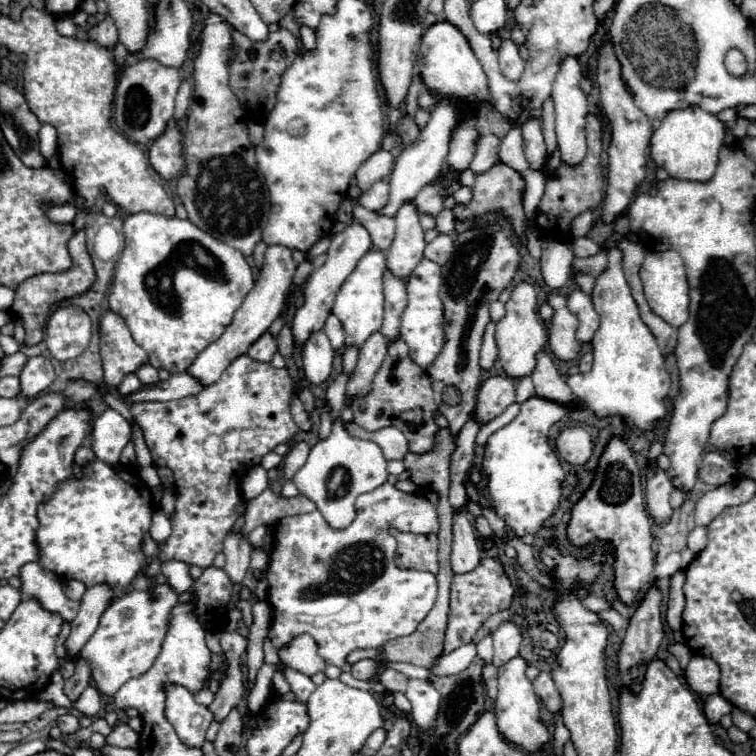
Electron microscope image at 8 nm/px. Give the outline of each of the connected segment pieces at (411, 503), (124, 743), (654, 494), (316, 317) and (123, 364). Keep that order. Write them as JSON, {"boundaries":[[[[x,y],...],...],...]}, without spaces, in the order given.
{"boundaries":[[[[383,483],[381,487],[357,497],[357,517],[345,529],[331,529],[319,511],[281,519],[275,529],[275,543],[267,567],[267,599],[275,609],[275,621],[269,629],[269,641],[277,649],[283,649],[295,637],[307,633],[315,639],[319,655],[325,659],[325,663],[343,667],[349,651],[379,649],[395,637],[413,633],[437,599],[437,581],[433,573],[397,571],[397,543],[391,531],[437,533],[439,521],[435,505],[423,495],[405,495],[391,483]]],[[[115,725],[111,729],[111,733],[107,735],[105,739],[109,745],[115,745],[115,747],[129,747],[129,749],[135,749],[137,747],[137,741],[139,741],[139,735],[129,727],[129,725]]],[[[647,465],[647,507],[657,523],[667,523],[673,513],[669,505],[671,487],[671,479],[661,467],[651,469],[651,465]]],[[[359,223],[349,225],[343,233],[331,235],[331,245],[329,245],[329,251],[327,251],[327,261],[325,261],[325,265],[315,269],[311,273],[311,277],[307,279],[307,285],[305,285],[305,291],[303,291],[305,303],[303,303],[301,309],[297,309],[295,319],[293,319],[293,327],[291,329],[293,329],[293,337],[295,337],[297,343],[303,345],[313,331],[323,329],[323,323],[325,323],[327,315],[331,313],[331,307],[333,307],[333,301],[335,301],[335,295],[337,295],[341,283],[355,269],[357,261],[369,251],[369,247],[371,247],[371,237],[369,237],[369,233]]],[[[107,311],[99,325],[101,335],[101,361],[103,361],[103,381],[109,389],[115,389],[125,375],[135,373],[143,363],[147,363],[147,353],[133,341],[125,319],[113,311]]]]}

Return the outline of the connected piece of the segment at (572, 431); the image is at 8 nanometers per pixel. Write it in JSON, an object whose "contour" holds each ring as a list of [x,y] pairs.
{"contour":[[[567,427],[557,437],[557,455],[571,465],[583,465],[593,451],[589,433],[583,427]]]}

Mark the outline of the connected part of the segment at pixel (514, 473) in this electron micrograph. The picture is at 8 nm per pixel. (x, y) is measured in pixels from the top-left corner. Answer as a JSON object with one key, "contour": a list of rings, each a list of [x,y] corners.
{"contour":[[[531,397],[521,403],[519,415],[509,425],[495,431],[485,445],[483,473],[487,477],[491,505],[507,523],[507,527],[519,537],[527,533],[537,533],[559,507],[565,471],[555,451],[549,447],[547,435],[551,425],[561,421],[573,409],[575,407],[571,405],[549,401],[543,397]]]}

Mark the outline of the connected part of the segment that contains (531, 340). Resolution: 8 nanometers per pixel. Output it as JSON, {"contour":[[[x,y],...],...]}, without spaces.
{"contour":[[[519,283],[505,303],[505,317],[497,323],[495,341],[499,349],[499,363],[509,377],[531,375],[535,367],[535,353],[547,345],[547,327],[537,313],[537,293],[529,283]]]}

